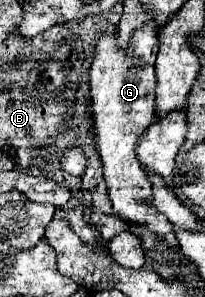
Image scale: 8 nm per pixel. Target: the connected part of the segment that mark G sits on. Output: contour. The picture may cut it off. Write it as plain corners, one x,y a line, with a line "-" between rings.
145,22
131,34
131,40
125,48
117,46
117,26
119,24
109,24
109,30
99,38
95,58
89,70
91,108
95,116
99,156
103,162
103,178
107,182
109,200
115,216
153,230
173,250
179,250
173,234
173,224
159,210
147,204
151,202
153,188
135,156
139,138
147,132
155,118
155,58
159,50
157,24

